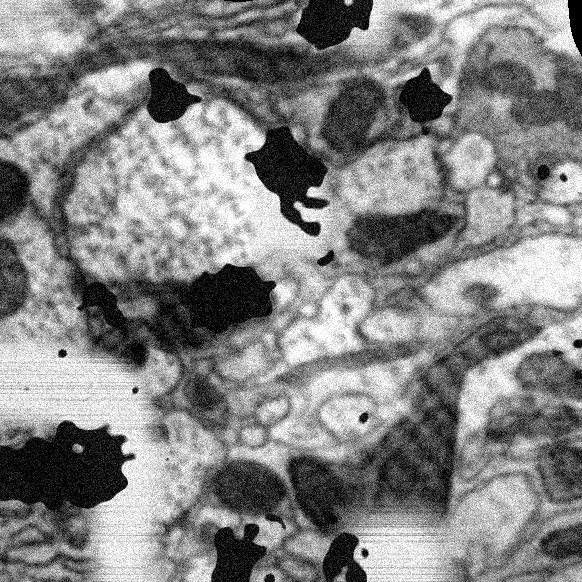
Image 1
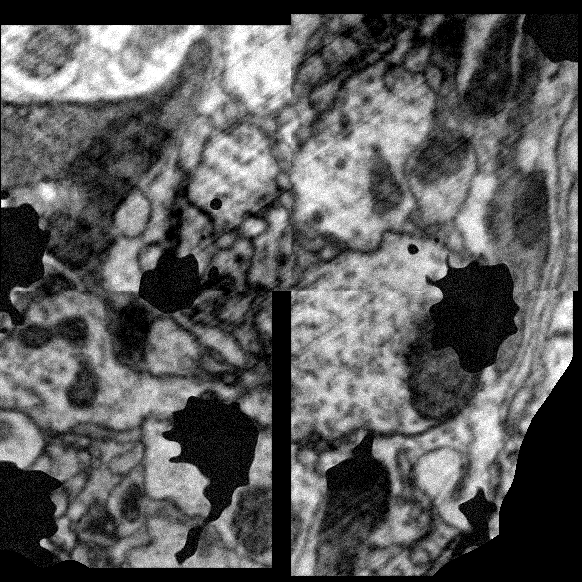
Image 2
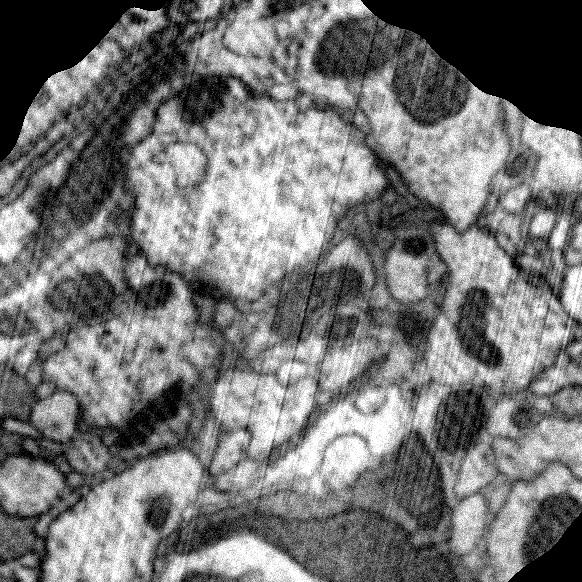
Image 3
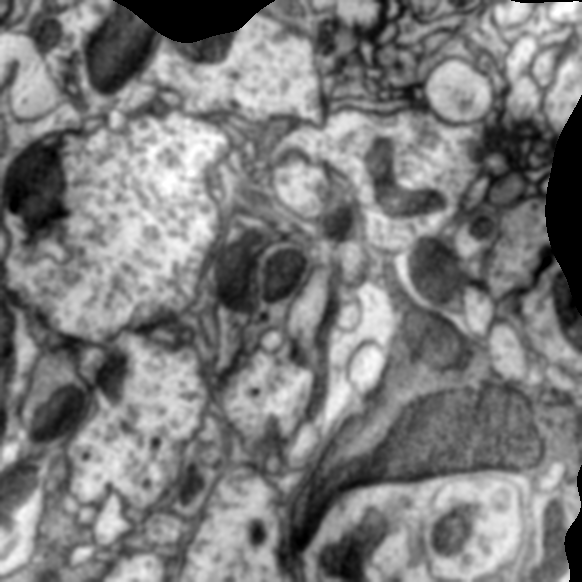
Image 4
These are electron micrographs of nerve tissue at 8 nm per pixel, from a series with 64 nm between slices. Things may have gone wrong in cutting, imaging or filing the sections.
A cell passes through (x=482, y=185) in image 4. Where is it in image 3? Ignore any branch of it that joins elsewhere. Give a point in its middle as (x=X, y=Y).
(x=573, y=366)

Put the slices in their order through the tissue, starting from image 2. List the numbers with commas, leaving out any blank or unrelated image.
2, 4, 3, 1

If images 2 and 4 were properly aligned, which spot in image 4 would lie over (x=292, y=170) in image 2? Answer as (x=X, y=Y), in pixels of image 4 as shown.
(x=203, y=405)

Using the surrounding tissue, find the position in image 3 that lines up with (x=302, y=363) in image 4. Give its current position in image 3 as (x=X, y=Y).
(x=298, y=410)

